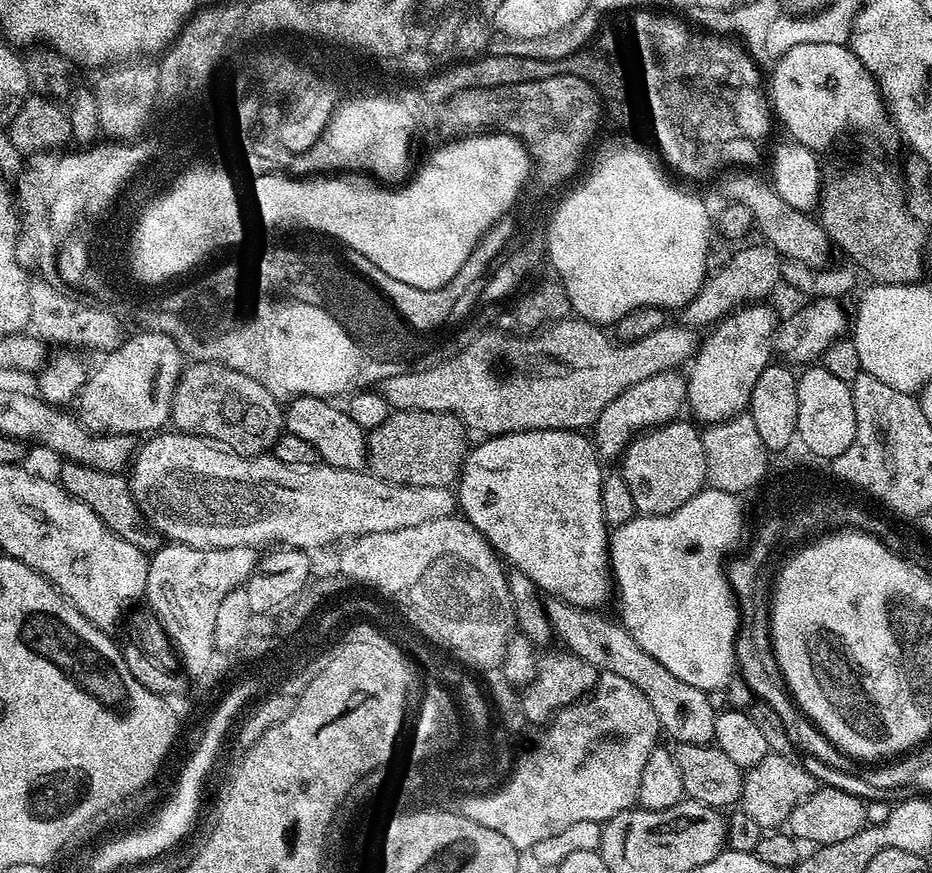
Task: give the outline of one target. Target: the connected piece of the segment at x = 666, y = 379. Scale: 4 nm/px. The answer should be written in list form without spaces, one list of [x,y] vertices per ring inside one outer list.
[[[679,371],[659,372],[650,378],[642,378],[642,382],[634,382],[634,386],[622,390],[622,394],[618,394],[618,398],[614,398],[614,402],[610,402],[596,419],[594,444],[599,455],[619,457],[641,432],[660,428],[677,419],[685,411],[687,402],[688,382]]]

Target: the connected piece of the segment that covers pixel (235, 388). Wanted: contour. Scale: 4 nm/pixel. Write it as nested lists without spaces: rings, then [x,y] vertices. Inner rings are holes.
[[[193,361],[189,363],[180,374],[174,388],[171,402],[170,420],[175,429],[202,435],[207,439],[221,445],[229,445],[233,451],[238,451],[247,456],[263,455],[273,449],[283,427],[283,407],[279,405],[277,395],[268,387],[262,386],[257,379],[242,374],[241,371],[230,370],[221,364]],[[230,433],[236,438],[232,444],[229,442]]]

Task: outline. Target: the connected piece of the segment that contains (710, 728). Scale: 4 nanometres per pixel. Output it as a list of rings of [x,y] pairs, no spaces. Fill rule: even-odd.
[[[559,598],[545,599],[543,606],[555,639],[562,640],[567,651],[585,659],[600,672],[613,672],[626,678],[626,682],[634,682],[634,686],[638,686],[638,690],[642,690],[654,706],[654,714],[658,714],[658,722],[667,735],[669,732],[680,744],[713,743],[718,710],[711,704],[710,695],[705,689],[690,686],[690,682],[682,682],[682,678],[674,678],[666,666],[650,658],[650,654],[634,642],[632,633],[623,623],[615,624],[600,616],[604,614],[599,611],[579,608]]]

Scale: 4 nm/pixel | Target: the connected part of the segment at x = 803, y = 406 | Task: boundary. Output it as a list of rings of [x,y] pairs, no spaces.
[[[808,366],[803,373],[799,373],[796,385],[798,386],[798,426],[796,432],[802,436],[803,441],[810,446],[810,450],[818,458],[825,456],[825,461],[831,462],[836,456],[842,454],[855,436],[854,398],[849,384],[842,382],[842,378],[834,378],[834,374],[827,372],[822,366]]]

